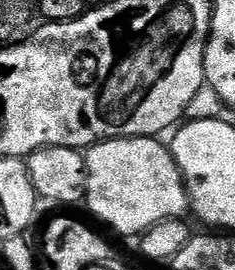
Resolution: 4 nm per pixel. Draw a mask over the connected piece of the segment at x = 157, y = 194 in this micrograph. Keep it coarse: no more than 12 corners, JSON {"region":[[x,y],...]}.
{"region":[[155,137],[86,152],[85,207],[139,237],[188,214],[187,184]]}

